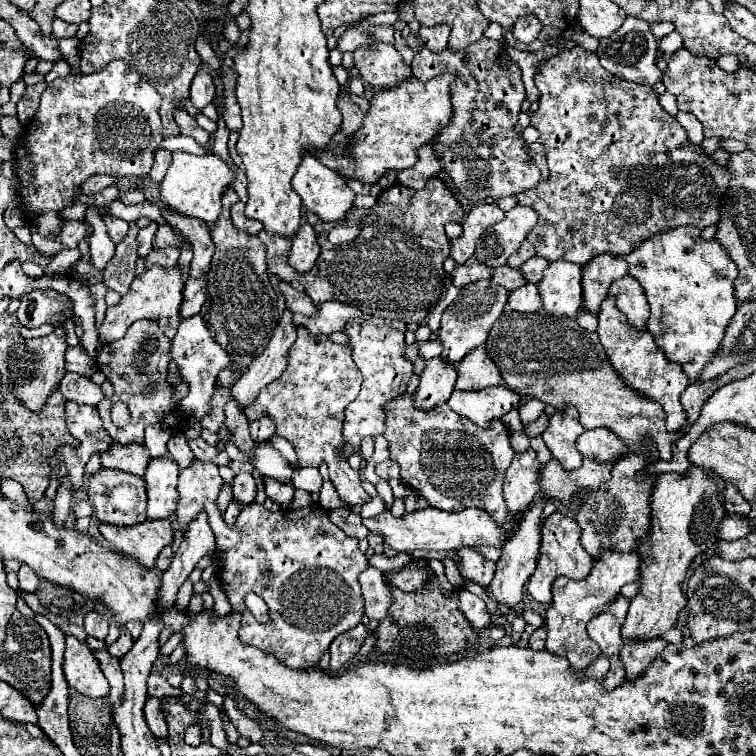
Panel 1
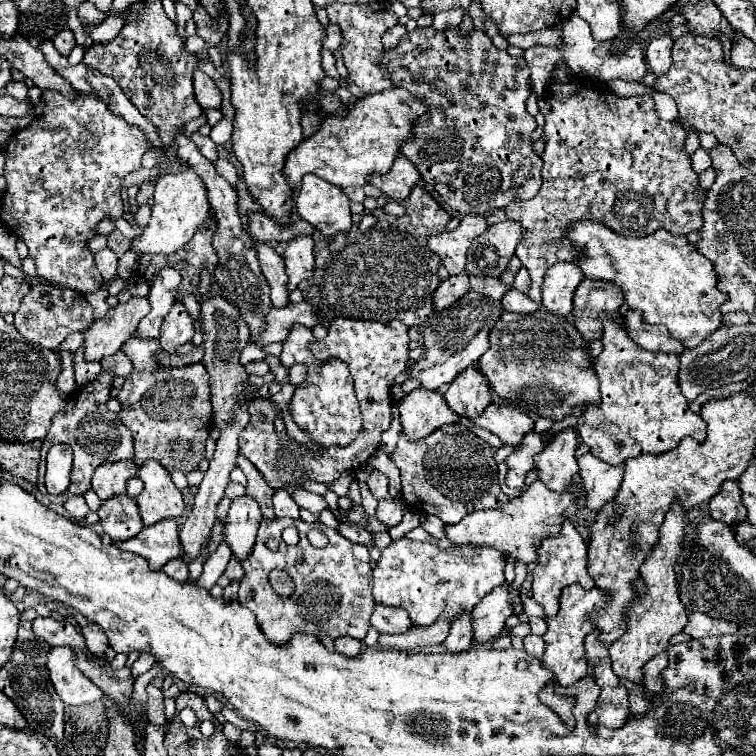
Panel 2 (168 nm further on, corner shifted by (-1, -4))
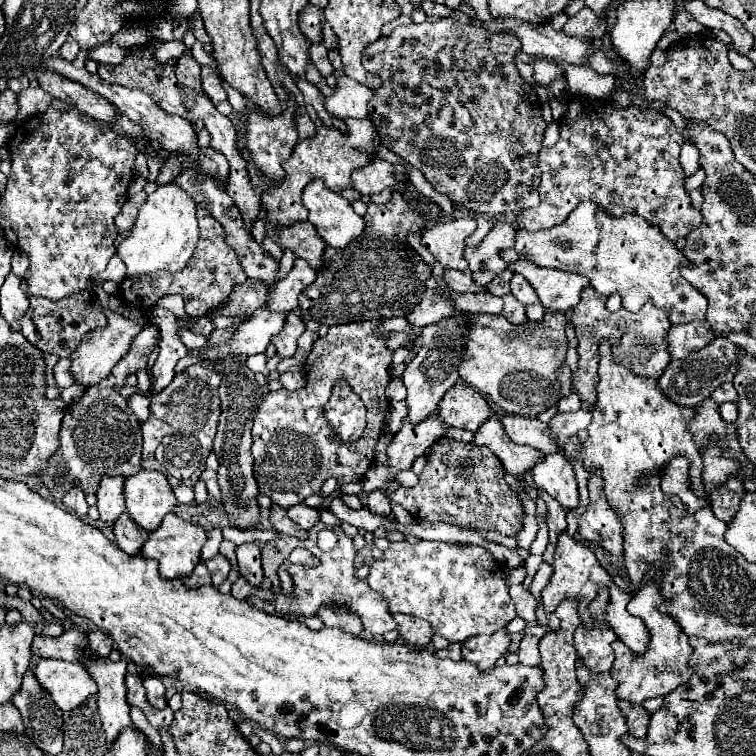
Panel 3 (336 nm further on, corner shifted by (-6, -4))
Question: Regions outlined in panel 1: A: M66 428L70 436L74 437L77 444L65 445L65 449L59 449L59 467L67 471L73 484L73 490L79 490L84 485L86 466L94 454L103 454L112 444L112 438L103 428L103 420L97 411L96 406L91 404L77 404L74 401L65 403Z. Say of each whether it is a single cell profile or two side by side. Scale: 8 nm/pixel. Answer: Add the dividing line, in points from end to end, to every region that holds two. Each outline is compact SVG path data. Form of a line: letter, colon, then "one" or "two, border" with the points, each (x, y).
A: one

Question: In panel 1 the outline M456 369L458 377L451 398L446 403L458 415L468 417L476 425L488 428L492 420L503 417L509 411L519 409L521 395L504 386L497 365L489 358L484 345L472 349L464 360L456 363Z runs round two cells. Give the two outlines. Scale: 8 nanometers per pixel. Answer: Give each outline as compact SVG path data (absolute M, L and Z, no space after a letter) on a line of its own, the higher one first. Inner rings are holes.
M486 348L472 349L464 360L456 363L457 380L454 389L462 391L480 391L491 386L502 385L497 365L489 358Z
M502 384L480 391L454 389L446 403L458 415L468 417L476 425L488 428L492 420L503 417L509 411L518 410L520 397L520 394Z

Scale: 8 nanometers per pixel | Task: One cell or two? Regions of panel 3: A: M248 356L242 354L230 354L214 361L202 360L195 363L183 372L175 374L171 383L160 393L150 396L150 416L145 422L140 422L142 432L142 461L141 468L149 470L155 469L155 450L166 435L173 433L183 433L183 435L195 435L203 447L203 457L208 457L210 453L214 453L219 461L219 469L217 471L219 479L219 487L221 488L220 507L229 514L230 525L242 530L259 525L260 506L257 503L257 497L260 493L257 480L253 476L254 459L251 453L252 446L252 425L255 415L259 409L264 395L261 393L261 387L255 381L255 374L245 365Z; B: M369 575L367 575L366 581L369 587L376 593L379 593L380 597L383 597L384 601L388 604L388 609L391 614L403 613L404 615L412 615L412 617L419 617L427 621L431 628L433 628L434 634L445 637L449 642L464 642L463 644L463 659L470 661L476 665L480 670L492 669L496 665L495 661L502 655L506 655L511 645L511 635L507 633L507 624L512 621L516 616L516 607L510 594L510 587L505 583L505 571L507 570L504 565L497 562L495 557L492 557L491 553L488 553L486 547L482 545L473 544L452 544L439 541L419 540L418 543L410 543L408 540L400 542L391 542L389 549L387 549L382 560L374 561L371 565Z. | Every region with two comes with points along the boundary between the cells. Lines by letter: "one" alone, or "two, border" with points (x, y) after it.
A: two, border (211, 362), (220, 377), (220, 382), (216, 388), (220, 415), (213, 438), (212, 452)
B: two, border (505, 626), (501, 625), (491, 633), (473, 634), (464, 642)

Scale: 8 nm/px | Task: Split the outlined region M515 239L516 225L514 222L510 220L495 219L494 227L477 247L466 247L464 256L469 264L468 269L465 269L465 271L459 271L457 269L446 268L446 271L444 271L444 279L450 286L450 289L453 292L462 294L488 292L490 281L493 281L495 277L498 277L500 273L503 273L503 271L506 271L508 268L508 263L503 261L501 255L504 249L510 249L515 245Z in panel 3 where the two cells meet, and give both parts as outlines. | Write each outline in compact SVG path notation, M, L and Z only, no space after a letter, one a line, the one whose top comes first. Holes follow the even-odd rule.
M495 219L495 225L479 245L466 247L465 259L475 283L488 286L490 281L506 271L508 263L501 258L504 249L515 245L516 225L510 220Z
M446 268L444 273L444 279L453 292L462 294L478 294L488 292L488 286L475 283L475 280L473 280L472 271L469 270L469 268L465 269L465 271Z

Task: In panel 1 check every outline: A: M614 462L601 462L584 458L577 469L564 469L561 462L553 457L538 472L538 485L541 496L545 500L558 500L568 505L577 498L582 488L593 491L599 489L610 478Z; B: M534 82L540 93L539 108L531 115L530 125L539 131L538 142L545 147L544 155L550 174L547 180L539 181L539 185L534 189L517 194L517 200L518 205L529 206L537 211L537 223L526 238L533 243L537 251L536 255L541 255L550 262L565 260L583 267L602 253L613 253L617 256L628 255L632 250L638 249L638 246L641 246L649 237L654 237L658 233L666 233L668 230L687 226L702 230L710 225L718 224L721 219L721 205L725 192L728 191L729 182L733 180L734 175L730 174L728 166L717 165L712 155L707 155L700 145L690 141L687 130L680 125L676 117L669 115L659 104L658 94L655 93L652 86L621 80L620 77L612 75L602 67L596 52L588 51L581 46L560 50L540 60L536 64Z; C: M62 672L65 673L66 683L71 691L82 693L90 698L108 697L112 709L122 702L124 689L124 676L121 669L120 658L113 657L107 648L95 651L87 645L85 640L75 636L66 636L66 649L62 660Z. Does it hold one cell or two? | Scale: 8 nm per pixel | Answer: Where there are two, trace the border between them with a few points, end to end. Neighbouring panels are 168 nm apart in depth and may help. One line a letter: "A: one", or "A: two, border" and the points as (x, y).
A: one
B: one
C: two, border (94, 650), (93, 655), (97, 659), (101, 672), (109, 686), (108, 696)

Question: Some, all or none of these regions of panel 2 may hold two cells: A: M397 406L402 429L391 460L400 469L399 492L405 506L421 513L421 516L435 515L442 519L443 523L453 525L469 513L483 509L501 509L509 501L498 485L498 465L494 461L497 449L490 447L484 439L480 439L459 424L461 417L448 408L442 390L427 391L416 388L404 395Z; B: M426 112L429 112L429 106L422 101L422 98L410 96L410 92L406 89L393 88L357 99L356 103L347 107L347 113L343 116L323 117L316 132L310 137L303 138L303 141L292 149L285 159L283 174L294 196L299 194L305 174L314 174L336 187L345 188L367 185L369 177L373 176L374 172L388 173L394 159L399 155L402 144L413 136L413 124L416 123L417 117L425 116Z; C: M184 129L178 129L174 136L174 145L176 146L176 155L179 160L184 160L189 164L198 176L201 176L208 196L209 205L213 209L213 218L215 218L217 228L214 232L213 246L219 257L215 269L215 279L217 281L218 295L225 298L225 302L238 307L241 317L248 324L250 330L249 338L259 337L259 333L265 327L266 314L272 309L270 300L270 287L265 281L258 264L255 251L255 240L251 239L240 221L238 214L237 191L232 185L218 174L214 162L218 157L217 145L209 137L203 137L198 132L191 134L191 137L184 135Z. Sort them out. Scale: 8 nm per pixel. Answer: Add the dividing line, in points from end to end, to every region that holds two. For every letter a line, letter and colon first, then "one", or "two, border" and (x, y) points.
A: two, border (458, 423), (444, 424), (419, 440), (410, 440), (401, 432)
B: one
C: two, border (191, 137), (197, 148), (213, 162)

